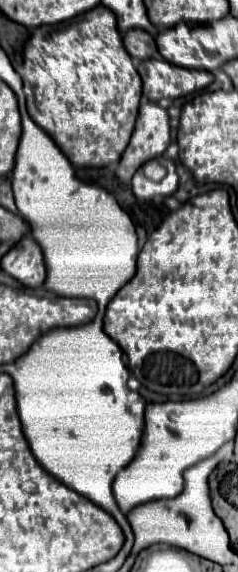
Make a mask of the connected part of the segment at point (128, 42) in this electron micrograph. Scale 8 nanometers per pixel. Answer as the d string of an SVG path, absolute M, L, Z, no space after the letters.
M138 28L130 30L124 34L122 42L126 50L132 54L132 58L138 58L138 60L148 60L158 52L156 40L146 30L138 30Z

